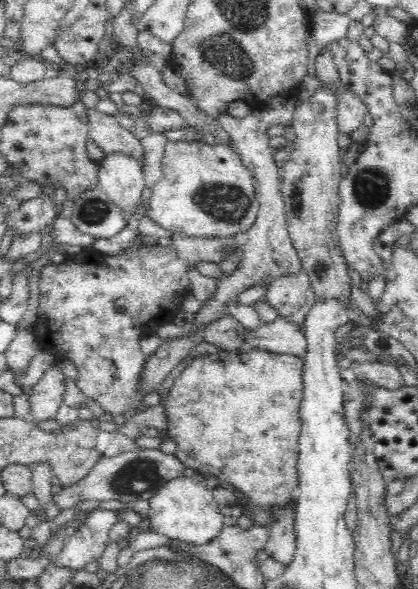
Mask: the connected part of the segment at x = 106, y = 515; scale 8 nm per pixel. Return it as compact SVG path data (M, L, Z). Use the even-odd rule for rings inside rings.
M133 507L118 510L96 509L89 513L86 524L68 538L64 550L52 563L83 569L90 561L99 560L106 548L109 532L116 522L125 522L130 529L138 528L144 522L144 516Z

